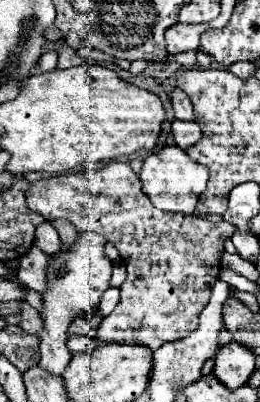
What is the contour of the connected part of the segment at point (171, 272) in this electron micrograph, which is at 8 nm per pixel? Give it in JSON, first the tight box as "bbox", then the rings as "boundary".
{"bbox":[26,161,238,349],"boundary":[[[112,161],[98,171],[80,171],[58,177],[44,177],[30,185],[26,191],[28,207],[40,213],[46,221],[66,219],[78,231],[102,233],[118,251],[126,265],[126,281],[120,285],[120,303],[116,309],[102,319],[96,329],[97,345],[124,343],[124,345],[144,345],[148,349],[158,349],[166,341],[184,339],[198,327],[198,315],[210,299],[210,285],[218,279],[218,267],[224,253],[224,241],[230,239],[238,229],[228,221],[208,221],[200,215],[182,213],[162,213],[154,209],[150,199],[142,193],[142,183],[128,163]]]}

